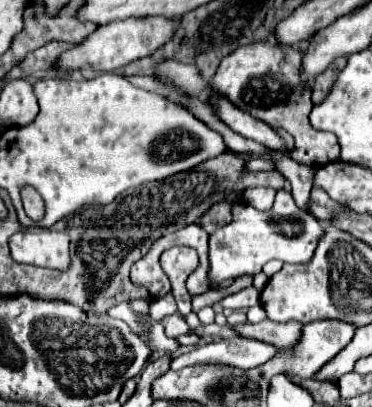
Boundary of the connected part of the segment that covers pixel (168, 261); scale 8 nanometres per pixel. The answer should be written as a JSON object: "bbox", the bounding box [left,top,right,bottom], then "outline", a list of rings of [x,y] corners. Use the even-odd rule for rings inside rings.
{"bbox":[160,246,198,316],"outline":[[[188,246],[168,248],[160,256],[160,264],[162,264],[162,270],[166,272],[166,276],[170,278],[172,294],[174,294],[176,304],[178,304],[178,312],[182,316],[190,314],[192,312],[192,306],[190,306],[192,296],[188,294],[188,290],[186,290],[184,284],[186,284],[188,274],[198,266],[198,254],[196,254],[196,250],[192,250]]]}

